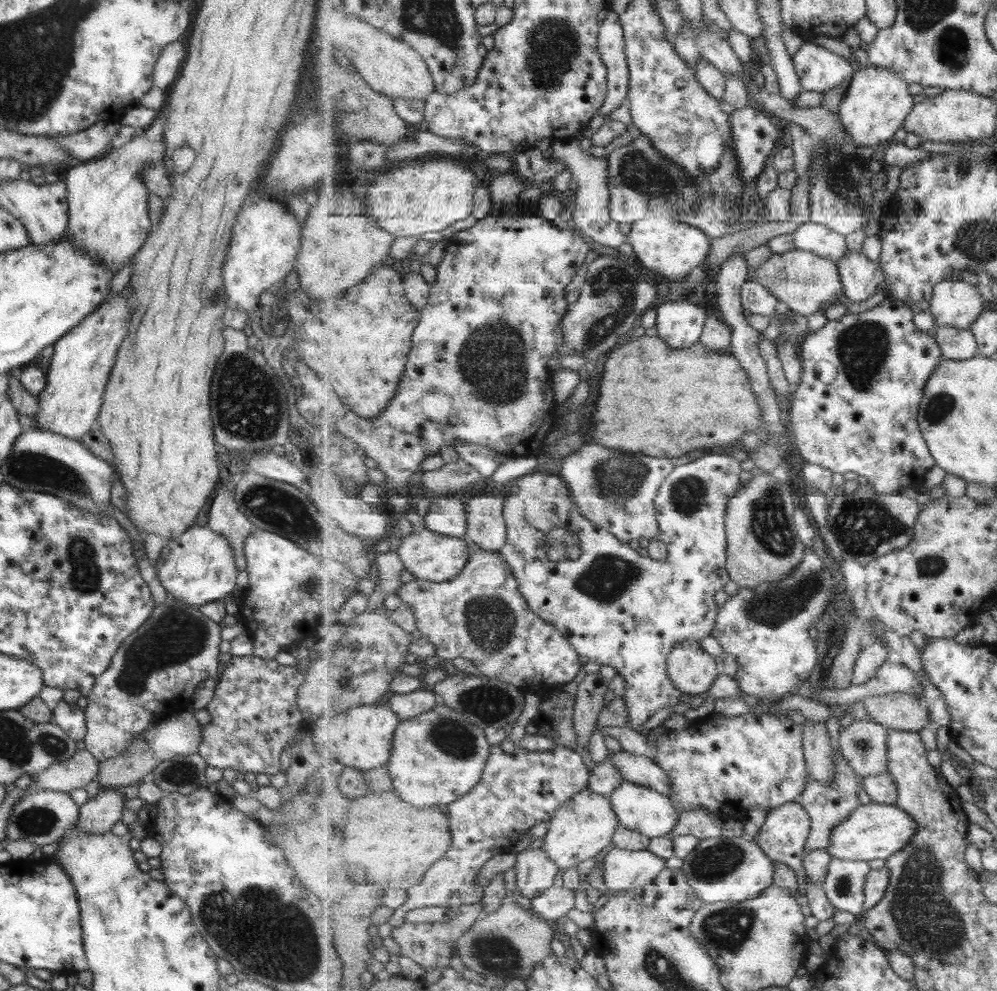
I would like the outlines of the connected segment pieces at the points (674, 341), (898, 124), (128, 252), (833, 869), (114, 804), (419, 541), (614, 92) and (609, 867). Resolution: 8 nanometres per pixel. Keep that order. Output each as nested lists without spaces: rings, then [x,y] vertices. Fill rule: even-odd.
[[[665,300],[656,308],[658,336],[672,349],[691,348],[700,342],[707,312],[686,300]]]
[[[869,64],[855,71],[849,83],[838,112],[849,140],[859,147],[870,146],[872,149],[893,140],[895,132],[904,128],[904,122],[916,104],[907,88],[908,81],[890,68]]]
[[[136,131],[130,140],[119,141],[103,156],[74,163],[65,174],[66,203],[68,204],[66,238],[77,250],[94,258],[98,264],[110,272],[115,273],[123,268],[147,238],[152,226],[146,211],[148,192],[138,178],[138,174],[143,167],[155,161],[160,162],[164,148],[163,138],[148,142],[143,131]]]
[[[834,858],[823,884],[829,901],[836,910],[864,914],[865,884],[871,872],[868,861],[841,860]]]
[[[119,787],[99,788],[94,798],[78,806],[78,819],[75,828],[81,834],[105,834],[110,832],[115,822],[121,819],[124,807],[123,792]]]
[[[427,528],[415,530],[405,536],[397,551],[405,563],[406,570],[411,572],[415,578],[443,582],[460,575],[471,555],[467,551],[467,542],[463,537],[445,536]]]
[[[609,11],[600,24],[598,41],[601,58],[608,68],[608,92],[604,106],[595,113],[608,116],[628,100],[630,89],[630,68],[620,14]]]
[[[614,848],[604,858],[604,883],[612,892],[627,892],[657,880],[667,868],[667,860],[649,850]]]

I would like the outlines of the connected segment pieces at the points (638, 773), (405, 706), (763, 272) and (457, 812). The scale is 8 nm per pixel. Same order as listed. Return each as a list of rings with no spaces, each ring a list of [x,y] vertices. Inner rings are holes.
[[[620,750],[612,753],[612,761],[620,768],[627,781],[657,789],[667,796],[673,795],[674,784],[653,758]]]
[[[421,688],[407,694],[394,693],[384,701],[400,716],[400,720],[410,719],[433,710],[441,699],[430,688]]]
[[[797,248],[783,254],[773,253],[773,256],[763,266],[751,271],[749,281],[764,284],[781,301],[782,305],[789,306],[791,310],[804,317],[822,311],[821,308],[827,306],[827,304],[832,305],[837,303],[839,295],[845,294],[840,268],[836,262],[829,260],[828,257],[819,256],[817,253],[799,250]]]
[[[510,739],[492,745],[492,754],[480,782],[467,795],[447,806],[453,832],[451,850],[429,868],[423,884],[407,891],[409,902],[394,909],[388,923],[392,927],[401,926],[406,912],[414,908],[455,908],[481,901],[484,888],[477,886],[481,868],[496,854],[514,851],[515,836],[528,833],[539,822],[553,820],[559,807],[588,788],[590,778],[583,756],[571,747],[556,746],[547,752],[531,752]]]

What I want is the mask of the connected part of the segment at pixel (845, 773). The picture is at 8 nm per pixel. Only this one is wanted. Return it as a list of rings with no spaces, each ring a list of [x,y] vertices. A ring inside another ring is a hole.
[[[838,748],[839,753],[834,753],[836,760],[836,777],[830,784],[821,784],[812,776],[808,780],[807,786],[800,796],[800,801],[809,813],[812,820],[812,830],[805,846],[805,854],[815,851],[815,849],[828,849],[833,844],[833,830],[849,820],[853,813],[862,805],[857,798],[859,788],[864,789],[863,776],[859,776],[848,760],[844,757],[842,751]]]

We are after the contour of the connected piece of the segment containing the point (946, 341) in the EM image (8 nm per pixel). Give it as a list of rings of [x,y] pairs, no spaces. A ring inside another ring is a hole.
[[[938,326],[935,338],[947,359],[973,359],[977,356],[977,352],[980,351],[977,338],[973,335],[973,331],[970,328],[958,329]]]

